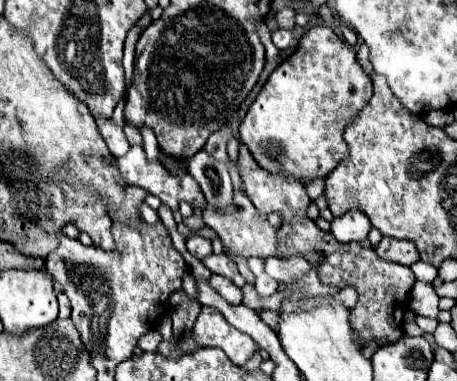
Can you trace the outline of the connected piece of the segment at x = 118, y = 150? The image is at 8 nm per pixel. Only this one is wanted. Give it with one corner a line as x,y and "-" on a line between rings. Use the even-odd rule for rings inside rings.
97,119
97,127
113,157
123,157
129,151
129,141
125,139
121,127
117,127
113,121
101,121
101,119

